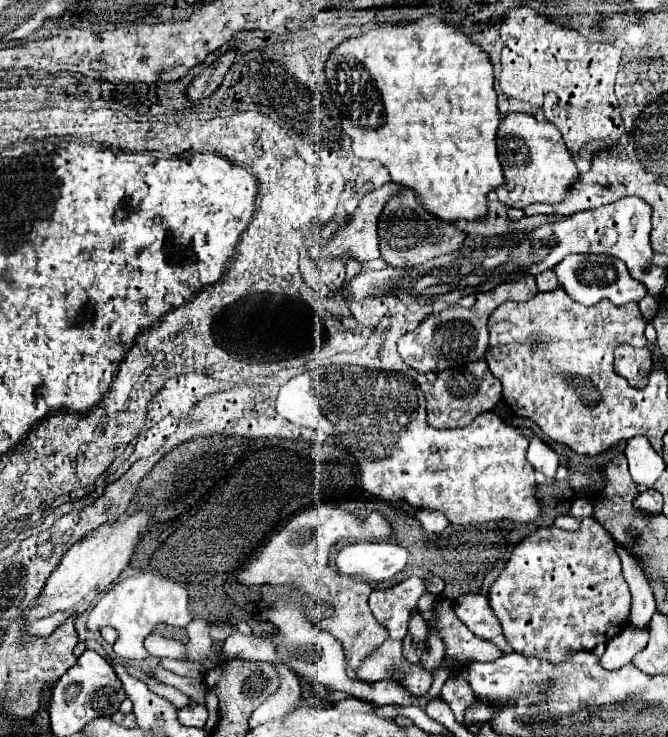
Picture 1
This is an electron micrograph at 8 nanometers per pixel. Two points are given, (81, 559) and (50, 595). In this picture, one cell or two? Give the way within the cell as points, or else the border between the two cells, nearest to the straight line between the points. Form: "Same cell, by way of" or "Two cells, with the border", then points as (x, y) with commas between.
Same cell, by way of (65, 576)

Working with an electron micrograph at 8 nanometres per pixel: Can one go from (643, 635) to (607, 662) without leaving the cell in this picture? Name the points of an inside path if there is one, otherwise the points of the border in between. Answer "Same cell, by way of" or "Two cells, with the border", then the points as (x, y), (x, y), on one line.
Same cell, by way of (626, 652)

